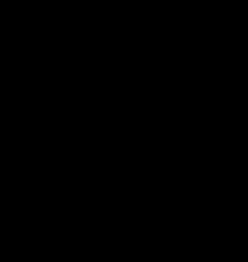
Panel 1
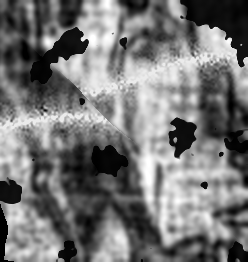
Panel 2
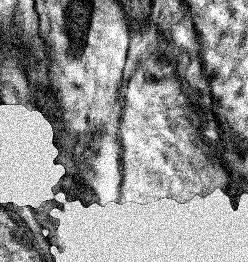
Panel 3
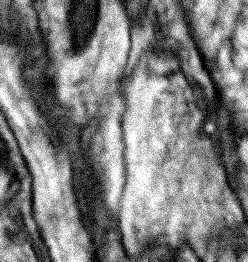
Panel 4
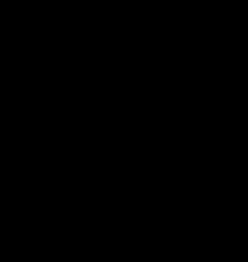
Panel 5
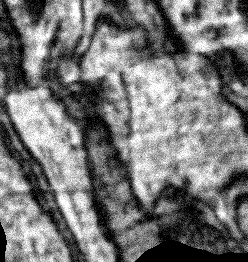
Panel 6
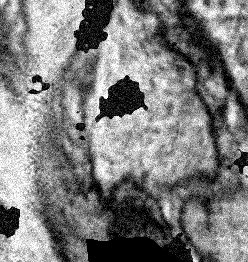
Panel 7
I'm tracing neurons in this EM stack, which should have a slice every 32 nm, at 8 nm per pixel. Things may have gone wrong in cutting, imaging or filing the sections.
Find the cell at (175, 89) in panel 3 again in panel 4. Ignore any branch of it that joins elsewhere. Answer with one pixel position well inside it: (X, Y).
(176, 187)

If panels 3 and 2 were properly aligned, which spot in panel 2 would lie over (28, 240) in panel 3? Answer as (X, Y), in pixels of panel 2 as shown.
(55, 218)

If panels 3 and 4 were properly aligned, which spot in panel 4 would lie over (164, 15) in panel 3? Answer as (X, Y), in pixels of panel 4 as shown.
(159, 13)

